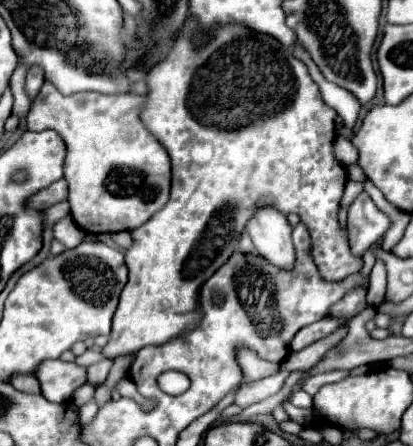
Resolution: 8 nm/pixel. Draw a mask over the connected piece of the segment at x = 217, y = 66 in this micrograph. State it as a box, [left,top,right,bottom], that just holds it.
[103,16,363,360]

